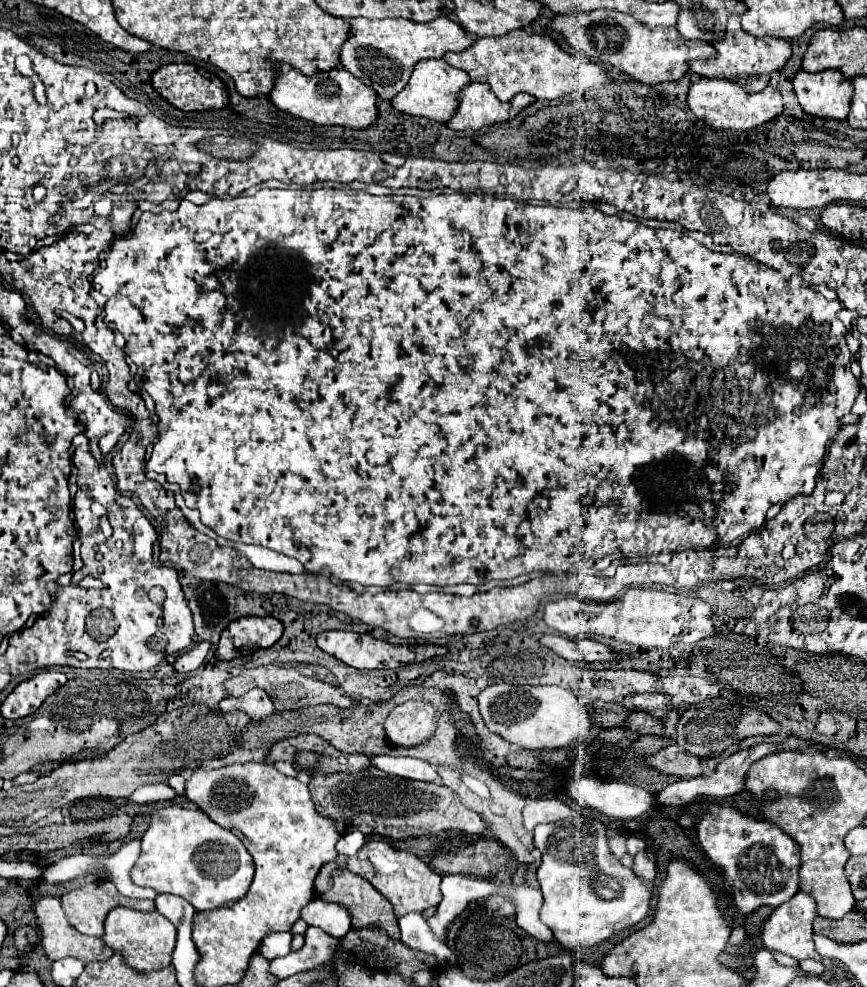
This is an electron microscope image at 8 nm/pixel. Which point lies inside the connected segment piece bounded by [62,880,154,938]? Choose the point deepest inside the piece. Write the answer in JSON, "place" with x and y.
{"place":[86,907]}

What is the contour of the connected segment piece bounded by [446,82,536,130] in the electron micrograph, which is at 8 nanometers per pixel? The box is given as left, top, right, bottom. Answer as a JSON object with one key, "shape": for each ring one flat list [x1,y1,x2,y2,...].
{"shape":[[470,82,460,90,458,108,446,126,452,130,478,130,494,122,506,122,534,100,530,94,516,94,512,100,500,102,488,84]]}

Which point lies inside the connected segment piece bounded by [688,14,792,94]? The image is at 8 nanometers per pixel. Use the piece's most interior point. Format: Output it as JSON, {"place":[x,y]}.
{"place":[738,56]}

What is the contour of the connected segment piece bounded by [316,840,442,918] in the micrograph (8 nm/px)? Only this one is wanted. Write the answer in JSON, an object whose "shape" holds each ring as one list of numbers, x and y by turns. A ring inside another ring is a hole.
{"shape":[[374,840,362,846,362,850,354,856,346,856,342,862,328,862,320,868,320,874,316,876,316,892,324,894,330,884,332,884,332,872,338,868,346,868,362,878,366,878,382,896,386,896,392,906,394,906,394,914,400,918,412,910,420,910,424,912,430,906,438,906,442,894,440,894,440,880,442,876,438,872,434,872,422,858,418,858,416,854,408,852,408,850,394,850,392,846,388,846,388,842,382,840]]}

